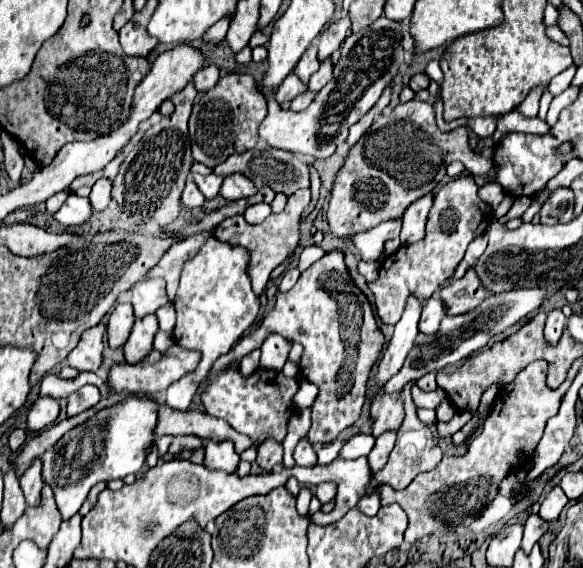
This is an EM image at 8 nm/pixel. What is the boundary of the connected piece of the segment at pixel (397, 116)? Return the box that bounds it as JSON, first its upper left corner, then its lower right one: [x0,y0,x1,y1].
[328,99,490,237]

